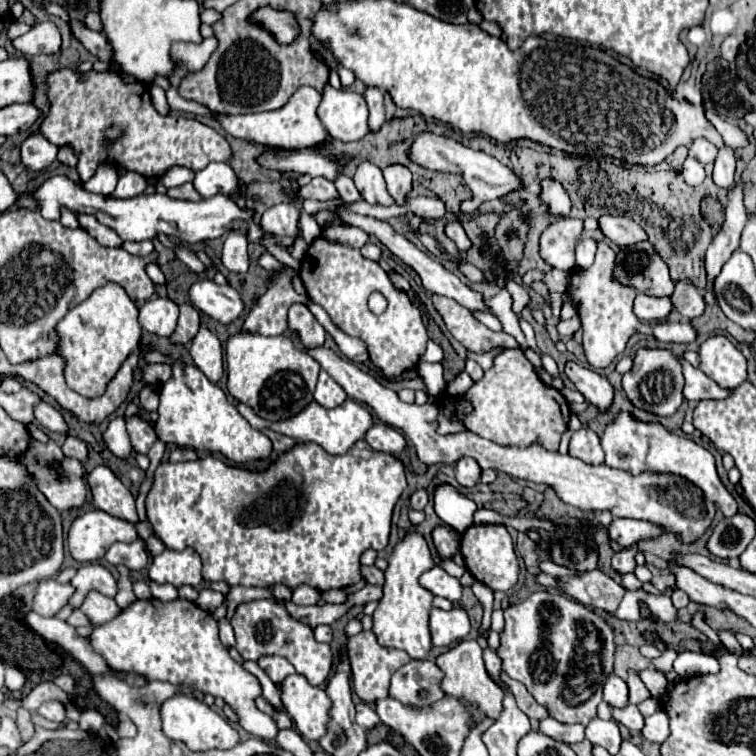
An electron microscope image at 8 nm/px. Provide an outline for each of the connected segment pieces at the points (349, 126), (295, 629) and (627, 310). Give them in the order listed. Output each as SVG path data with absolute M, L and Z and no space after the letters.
M331 84L323 90L323 100L317 110L327 132L341 142L357 142L367 132L367 104L361 94L351 90L335 90Z
M253 600L241 604L231 618L231 626L237 638L235 648L241 654L241 658L259 660L261 656L283 656L313 686L321 686L329 678L333 664L333 652L329 644L319 644L313 638L313 630L295 620L291 614L287 614L287 610L275 600Z
M597 242L597 254L595 262L589 268L573 268L569 276L569 286L567 294L573 300L577 314L581 318L581 330L583 330L583 350L587 356L587 362L595 368L607 368L623 350L627 340L639 332L639 334L649 334L635 312L633 312L633 300L637 296L637 290L633 286L621 286L617 278L613 278L615 270L615 252L605 244Z

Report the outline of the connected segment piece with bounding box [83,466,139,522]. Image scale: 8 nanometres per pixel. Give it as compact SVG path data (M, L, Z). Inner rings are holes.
M95 466L89 474L83 476L91 488L93 504L97 510L103 510L115 518L137 522L135 512L135 498L123 486L123 482L111 472L107 466Z

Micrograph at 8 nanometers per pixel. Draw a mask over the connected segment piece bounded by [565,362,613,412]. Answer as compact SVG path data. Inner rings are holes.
M567 362L565 374L577 386L577 390L585 396L587 402L597 406L597 410L601 412L609 410L609 406L613 404L613 388L605 376L593 370L587 370L575 362Z

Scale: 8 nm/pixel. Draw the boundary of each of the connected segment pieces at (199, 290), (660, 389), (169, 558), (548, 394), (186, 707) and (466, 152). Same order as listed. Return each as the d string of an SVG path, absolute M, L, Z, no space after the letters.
M201 280L189 290L191 302L197 310L205 312L221 324L231 324L243 314L243 300L235 288L217 286L213 280Z
M641 348L633 360L633 368L627 374L623 374L621 386L623 394L631 400L633 406L643 408L655 416L671 416L683 402L683 374L679 358L667 350Z
M165 548L161 554L153 556L149 578L157 584L173 584L175 588L181 588L185 584L197 588L203 582L199 554L193 548L185 548L183 552Z
M501 350L493 366L465 396L473 404L473 412L465 418L465 426L501 446L531 446L533 442L541 442L547 450L557 450L561 434L569 424L571 410L565 396L553 386L547 386L519 350Z
M173 696L167 702L161 704L161 720L163 720L163 732L171 740L181 740L189 746L193 752L207 752L207 750L231 750L239 744L239 732L235 726L231 726L223 716L219 716L213 708L199 702L193 696Z
M423 132L417 136L417 140L413 142L413 152L411 158L429 168L429 170L439 170L439 172L461 172L467 186L473 190L473 200L463 200L461 202L461 212L463 214L473 214L481 202L485 200L497 200L501 196L505 196L507 192L519 188L519 178L513 174L511 168L503 166L499 160L495 160L493 156L485 154L485 152L477 152L471 150L459 142L455 142L453 138L445 138L445 136L435 136L429 132Z

